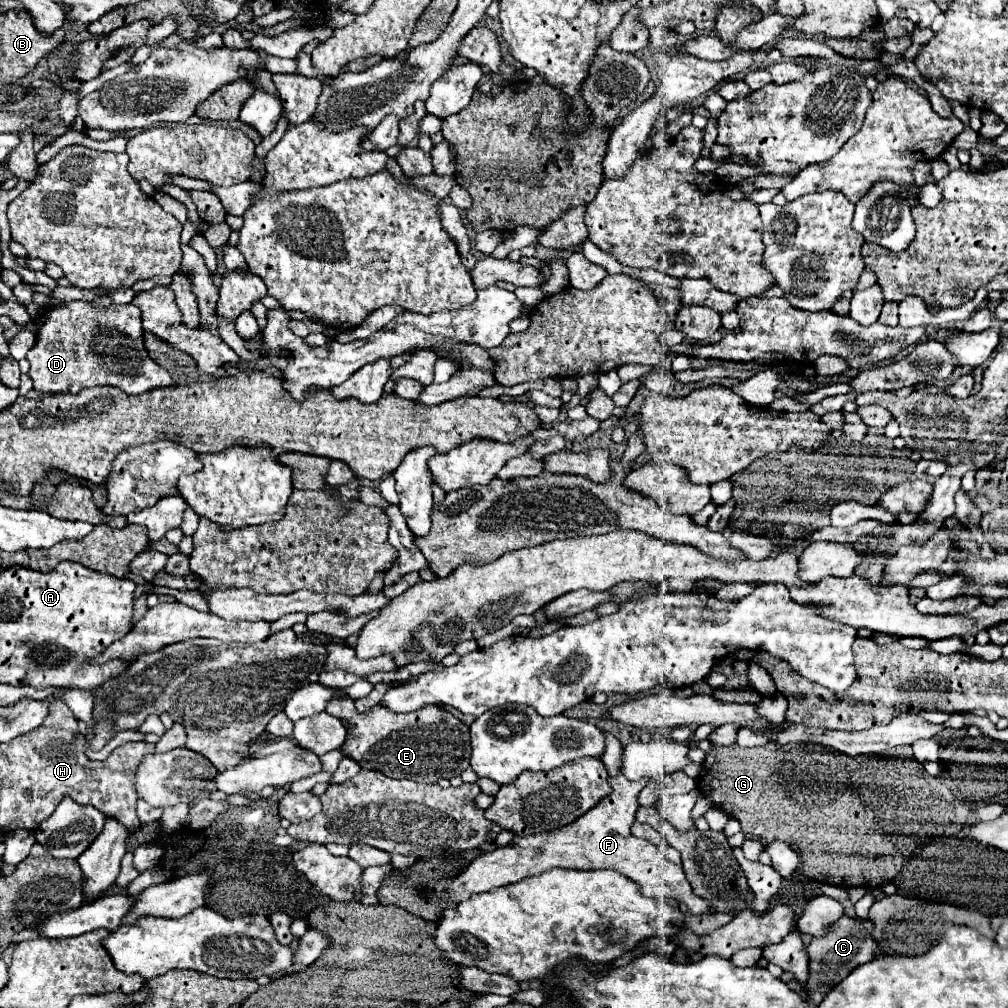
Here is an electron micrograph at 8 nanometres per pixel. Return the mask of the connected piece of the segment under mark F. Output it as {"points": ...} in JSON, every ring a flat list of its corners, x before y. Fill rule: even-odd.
{"points":[[620,768,614,780,610,780,612,792,604,796,604,800,600,800,584,816,576,818,572,824,558,830,530,834,530,836,514,836,510,844,496,848,492,852,486,852,478,856,476,860,472,860,470,868,464,870,458,876,458,880,452,880,452,882,446,880,444,884,440,884,440,894,454,902,462,902,472,894,488,892,492,888,518,882,526,876,546,872,554,866,572,868,572,870,610,868,634,880,642,888,644,896,648,898,674,898,682,902,684,906,688,906,688,910,694,916,714,914,712,904,692,892,692,886,684,876,682,864,670,862,656,844,650,844,648,840,632,836,630,828,638,810,636,798,646,784,648,784,646,780,634,780,634,782,628,780]]}

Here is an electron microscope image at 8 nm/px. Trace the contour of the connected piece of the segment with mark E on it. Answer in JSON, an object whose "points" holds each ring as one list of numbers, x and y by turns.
{"points":[[336,690,336,696,330,698,326,710,330,714,334,714,336,718,348,720,352,734,342,744,342,750,346,756,358,760,358,764,362,768,378,770,378,772,384,772,386,776,392,776,392,778,408,778,408,780,416,780,416,782,438,782,440,778,460,776,470,766,470,754,472,754,470,726,440,706,428,704,428,706,422,706,422,708,408,712,408,714,398,714,398,712,388,710,386,706,376,706,370,712,360,714,354,708,354,700,350,700,348,696,340,694,340,690]]}

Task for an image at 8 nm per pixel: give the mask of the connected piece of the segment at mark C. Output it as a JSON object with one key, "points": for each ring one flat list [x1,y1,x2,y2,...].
{"points":[[840,916,832,928,828,928,824,932,824,936,814,938,808,946,808,954,810,954,810,976,808,976,808,998,814,1004,820,1004,820,1000,824,998,824,994,836,986,836,982,840,982,844,976,848,976,848,972,852,972,856,966,872,960,876,956,876,948,878,944,874,942,872,936,872,920,860,920,860,918,848,918,848,916]]}

